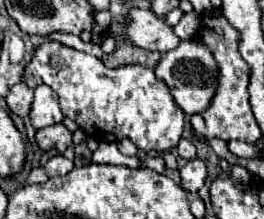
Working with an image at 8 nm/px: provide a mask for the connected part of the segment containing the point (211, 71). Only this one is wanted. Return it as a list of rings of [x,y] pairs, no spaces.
[[[199,38],[183,40],[175,50],[163,54],[159,66],[155,68],[155,74],[161,80],[165,80],[175,102],[189,116],[199,114],[205,108],[209,108],[209,104],[215,96],[215,90],[217,90],[217,62],[213,60],[213,54],[209,52],[209,48],[205,48],[205,44],[201,44]]]

